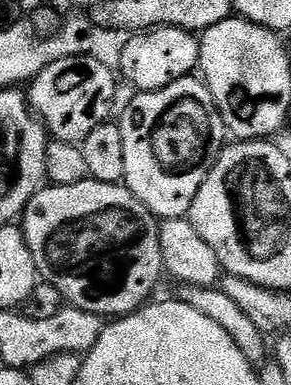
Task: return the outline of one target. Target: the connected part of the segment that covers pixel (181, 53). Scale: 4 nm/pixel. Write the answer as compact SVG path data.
M155 27L132 34L119 55L117 71L136 92L165 89L173 81L188 78L199 66L200 40L192 32L179 27Z

